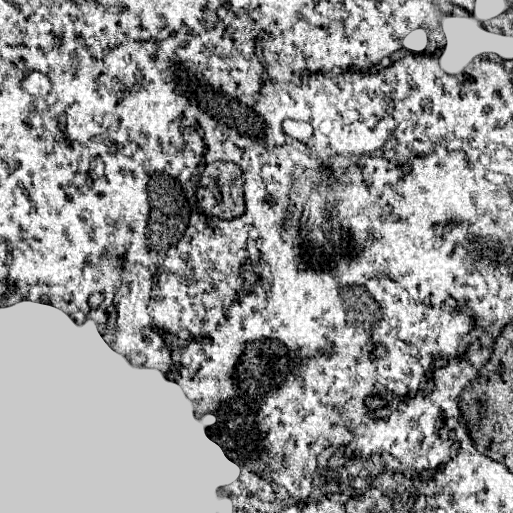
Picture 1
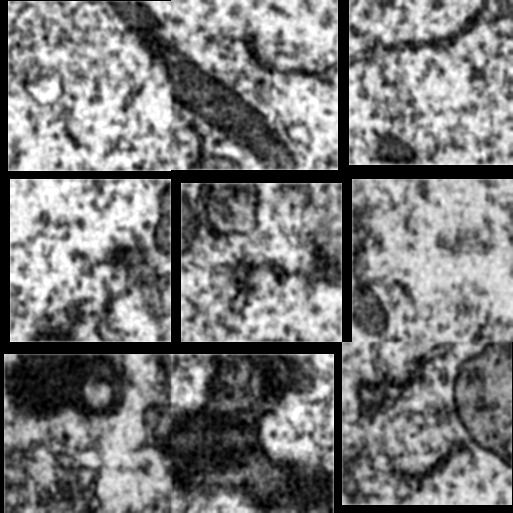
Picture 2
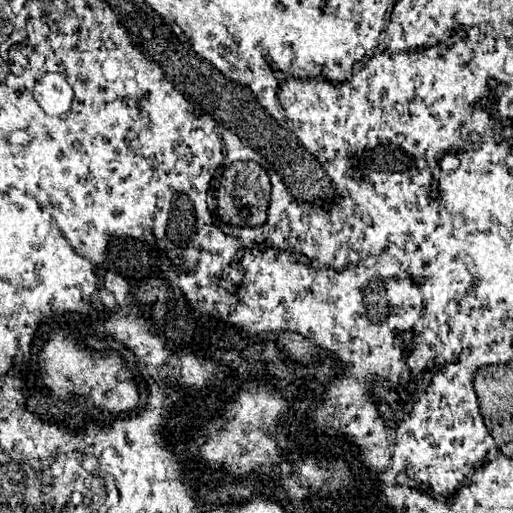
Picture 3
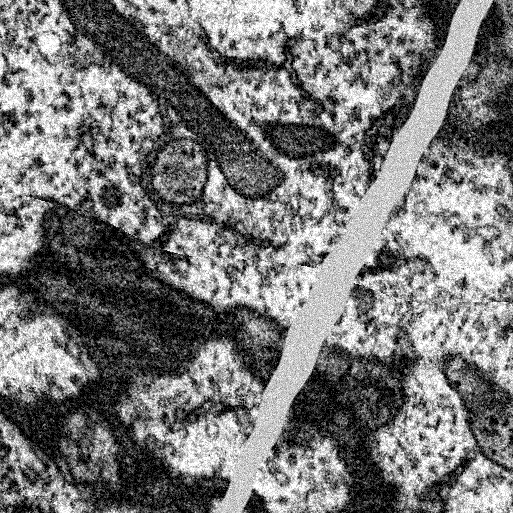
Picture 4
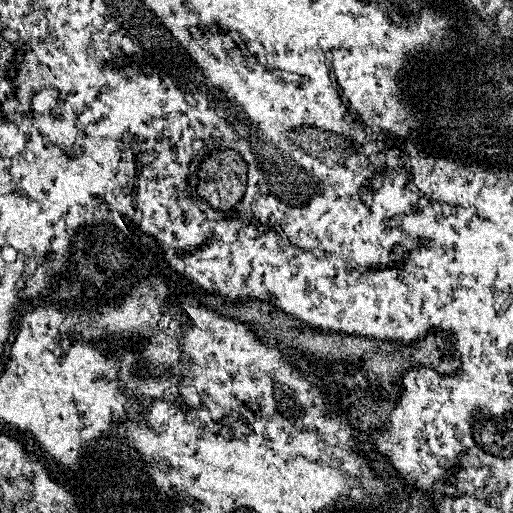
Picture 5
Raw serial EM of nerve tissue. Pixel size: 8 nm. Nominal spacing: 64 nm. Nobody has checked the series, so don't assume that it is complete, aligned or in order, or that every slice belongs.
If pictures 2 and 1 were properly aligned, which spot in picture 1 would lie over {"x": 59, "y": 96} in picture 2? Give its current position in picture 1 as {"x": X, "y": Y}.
{"x": 52, "y": 96}

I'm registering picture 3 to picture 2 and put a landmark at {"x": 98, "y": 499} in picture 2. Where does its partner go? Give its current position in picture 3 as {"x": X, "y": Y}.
{"x": 120, "y": 495}

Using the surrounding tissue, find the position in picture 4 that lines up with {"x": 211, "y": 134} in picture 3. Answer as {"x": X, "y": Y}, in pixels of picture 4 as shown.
{"x": 148, "y": 110}

